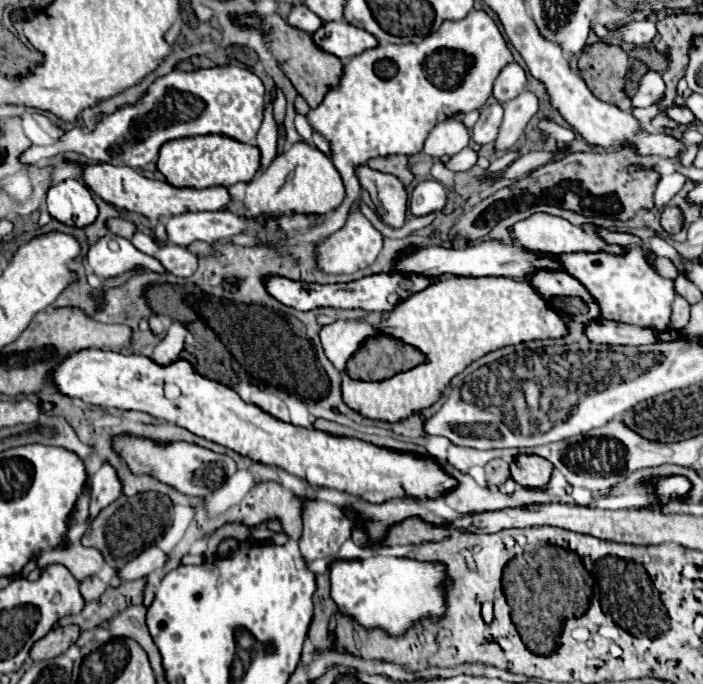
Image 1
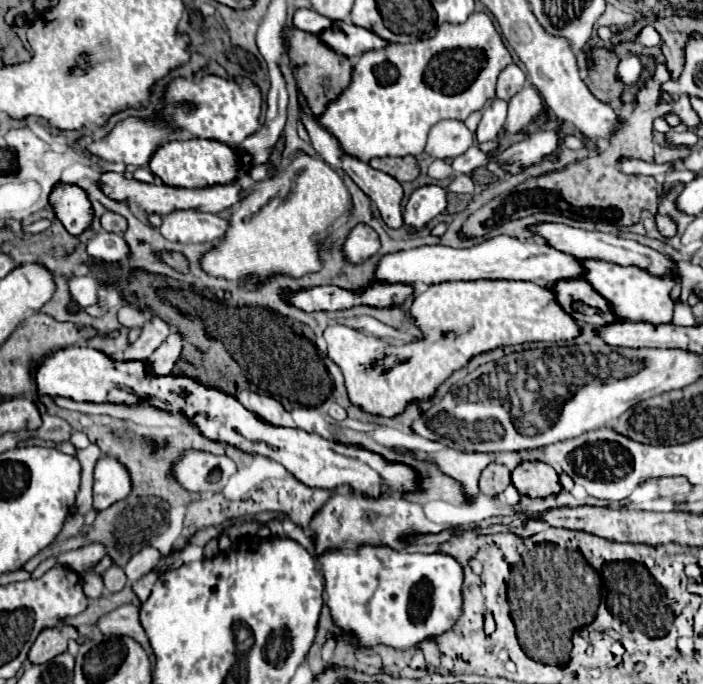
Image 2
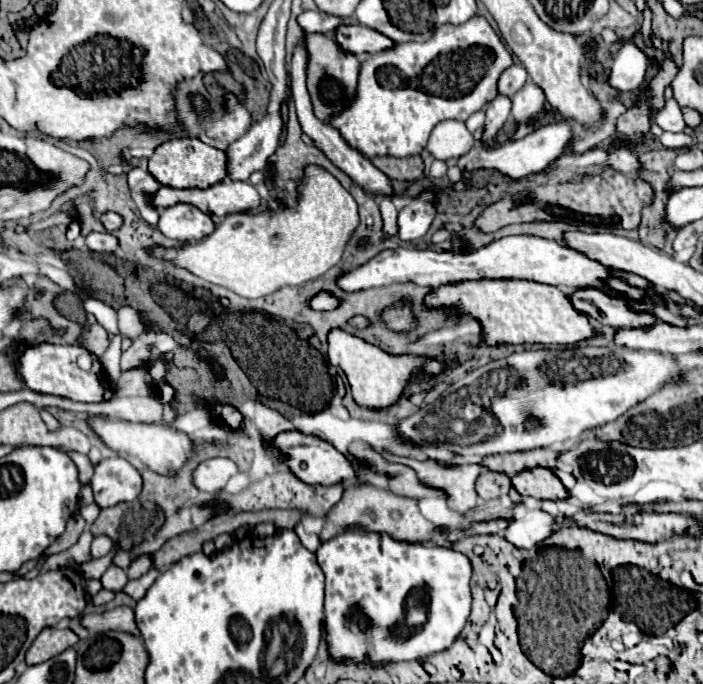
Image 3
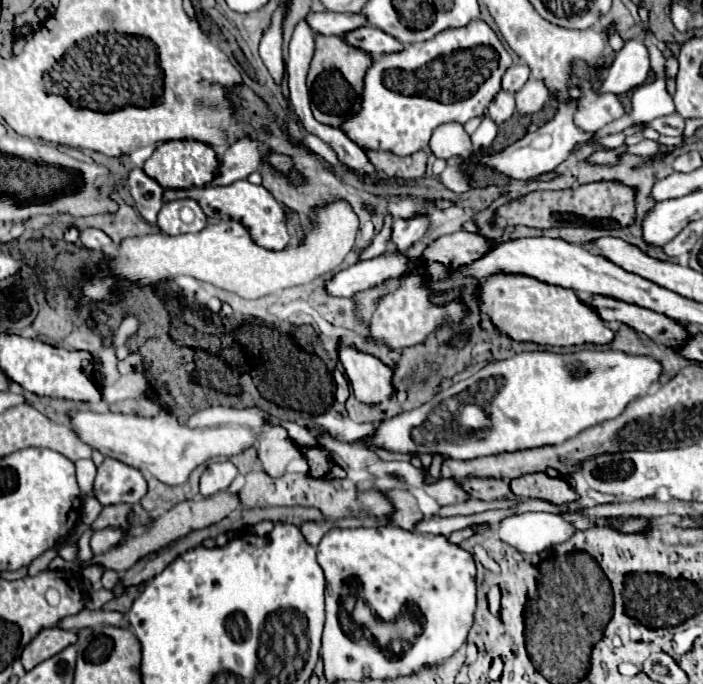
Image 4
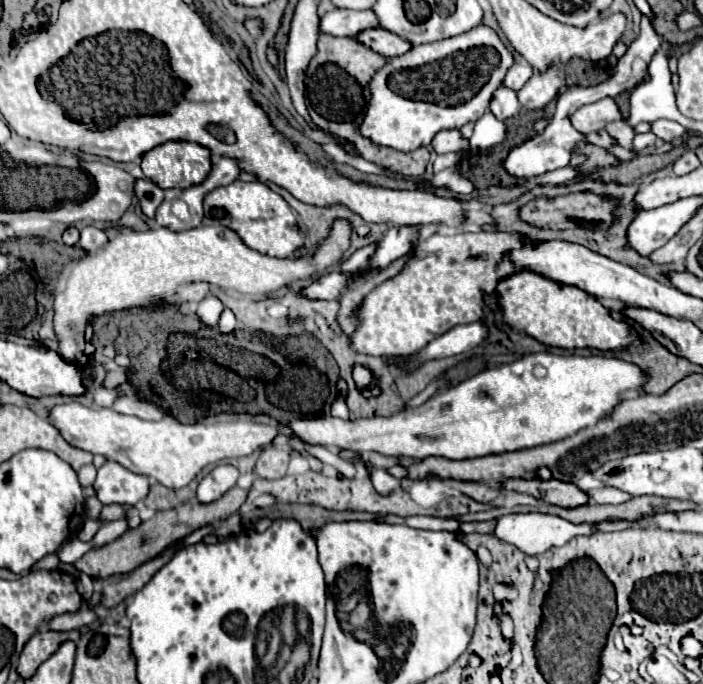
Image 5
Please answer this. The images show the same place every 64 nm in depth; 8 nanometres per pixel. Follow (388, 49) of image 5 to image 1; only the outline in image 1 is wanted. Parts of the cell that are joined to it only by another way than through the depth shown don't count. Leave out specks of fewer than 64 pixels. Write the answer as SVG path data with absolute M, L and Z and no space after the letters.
M326 22L318 32L314 32L312 38L318 48L338 56L340 60L350 60L364 50L378 46L372 34L348 22Z

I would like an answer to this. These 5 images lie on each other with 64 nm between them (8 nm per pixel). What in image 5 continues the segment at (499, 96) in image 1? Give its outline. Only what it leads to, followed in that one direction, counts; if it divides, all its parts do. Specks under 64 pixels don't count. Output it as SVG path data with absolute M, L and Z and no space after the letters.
M516 62L508 70L508 74L504 78L504 86L508 86L508 88L518 92L530 80L530 76L532 76L532 66L528 66L528 62Z

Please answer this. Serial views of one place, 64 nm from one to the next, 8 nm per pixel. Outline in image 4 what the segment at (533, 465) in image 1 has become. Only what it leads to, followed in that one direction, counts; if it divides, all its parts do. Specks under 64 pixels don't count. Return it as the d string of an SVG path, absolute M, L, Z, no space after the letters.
M534 472L534 474L514 478L510 482L510 490L520 498L546 500L556 506L578 500L578 494L574 492L574 488L566 480L550 478L544 472Z

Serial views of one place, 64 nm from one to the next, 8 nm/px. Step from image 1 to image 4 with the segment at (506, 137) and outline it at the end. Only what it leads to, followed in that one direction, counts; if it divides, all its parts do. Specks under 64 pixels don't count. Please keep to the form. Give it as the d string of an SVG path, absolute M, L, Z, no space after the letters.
M530 78L522 90L516 92L516 108L520 114L534 114L534 112L540 112L544 108L544 104L548 102L548 96L550 96L550 90L548 86L536 78Z

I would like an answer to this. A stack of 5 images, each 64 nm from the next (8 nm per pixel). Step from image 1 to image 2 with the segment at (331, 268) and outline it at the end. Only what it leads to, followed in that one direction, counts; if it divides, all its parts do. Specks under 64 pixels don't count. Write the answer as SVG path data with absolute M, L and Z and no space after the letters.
M358 224L352 234L348 236L346 240L346 258L348 262L354 262L354 264L360 264L364 260L368 260L372 254L376 254L380 248L380 240L378 240L378 234L366 226L366 224Z

